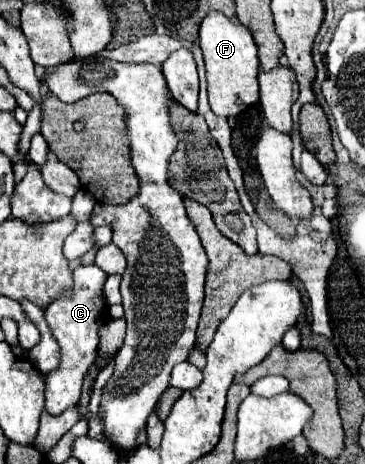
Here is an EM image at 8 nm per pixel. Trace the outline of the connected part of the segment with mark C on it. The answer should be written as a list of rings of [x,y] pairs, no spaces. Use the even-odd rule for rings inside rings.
[[[80,265],[72,271],[72,289],[66,291],[64,297],[54,299],[46,309],[46,323],[52,331],[52,337],[60,345],[60,363],[54,371],[44,373],[46,375],[46,411],[50,415],[60,415],[66,409],[78,405],[82,383],[86,373],[90,371],[92,363],[96,361],[100,337],[98,331],[108,323],[108,303],[104,299],[104,283],[106,273],[96,265]]]

